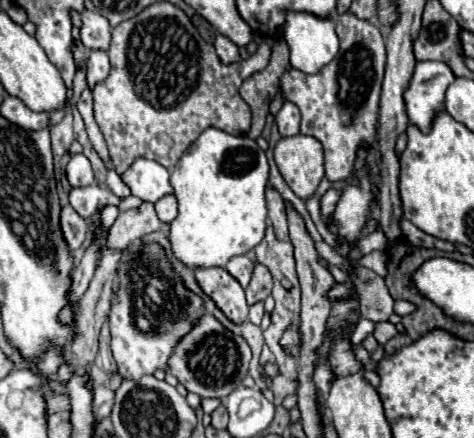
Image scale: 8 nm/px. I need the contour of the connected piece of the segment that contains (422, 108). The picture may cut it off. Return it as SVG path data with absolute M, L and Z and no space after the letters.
M418 62L404 90L408 122L428 132L432 120L444 108L444 94L452 82L454 74L444 62Z

